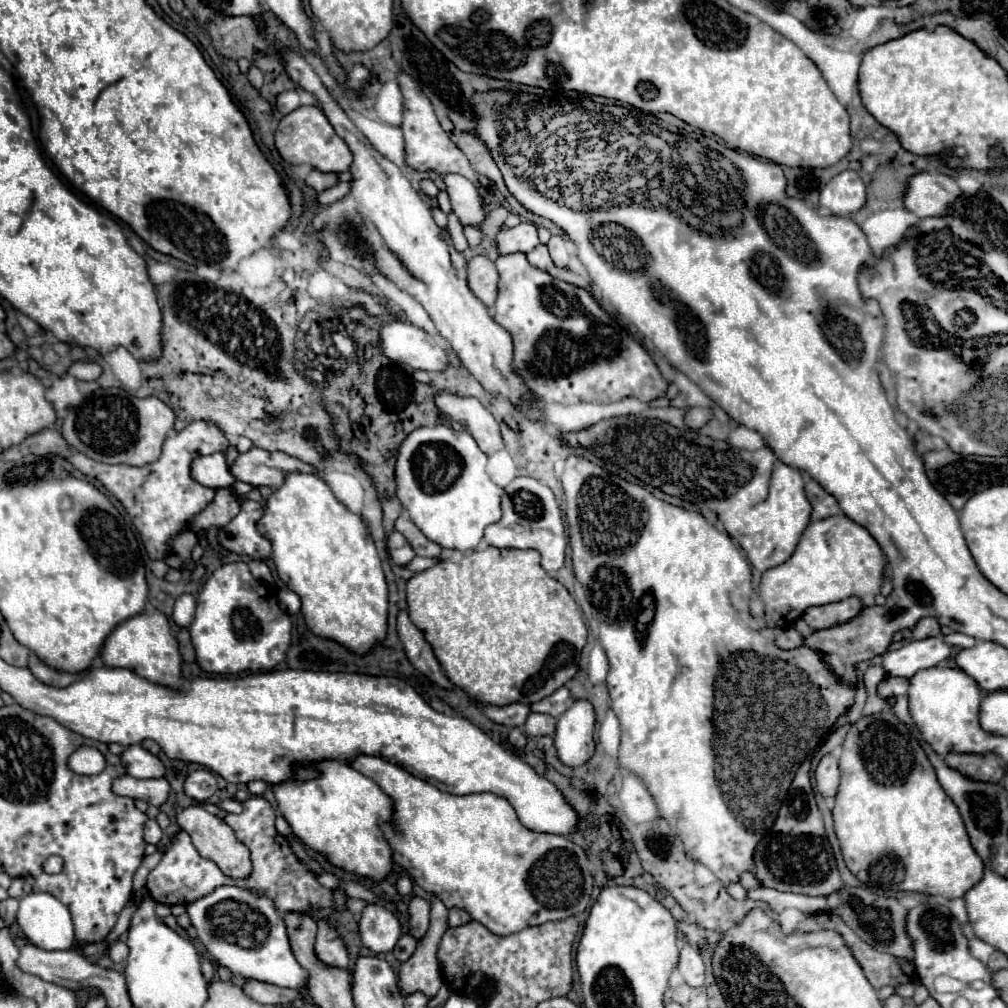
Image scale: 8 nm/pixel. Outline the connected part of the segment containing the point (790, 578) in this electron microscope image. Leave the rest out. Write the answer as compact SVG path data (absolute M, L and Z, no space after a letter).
M844 513L828 517L826 521L814 521L806 527L806 531L800 537L800 543L792 557L784 561L782 565L776 565L762 573L758 595L764 603L764 621L768 627L788 627L796 619L802 617L802 613L812 605L826 605L830 601L842 601L842 597L862 597L864 607L874 605L876 593L880 593L882 585L882 573L884 573L884 553L880 545L874 541L874 537L858 523L850 521Z

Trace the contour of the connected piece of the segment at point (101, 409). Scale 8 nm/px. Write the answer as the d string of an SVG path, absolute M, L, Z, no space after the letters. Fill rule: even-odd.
M98 389L84 405L72 409L62 423L62 437L76 451L100 463L148 465L160 457L166 433L174 427L174 411L158 397L134 397L124 389Z

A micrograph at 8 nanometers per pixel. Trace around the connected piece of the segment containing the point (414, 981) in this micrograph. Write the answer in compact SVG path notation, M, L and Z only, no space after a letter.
M440 899L430 903L430 929L418 941L414 955L402 963L398 985L402 985L402 995L422 991L434 997L442 987L442 971L438 965L438 943L448 929L448 909Z

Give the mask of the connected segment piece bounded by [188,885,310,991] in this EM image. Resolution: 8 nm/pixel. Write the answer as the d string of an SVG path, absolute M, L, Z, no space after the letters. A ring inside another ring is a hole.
M224 885L216 887L210 895L190 903L188 915L204 947L220 965L228 967L234 975L272 983L278 987L290 987L296 991L308 987L310 975L296 961L290 949L284 919L280 923L280 915L270 897L258 895L252 889Z

